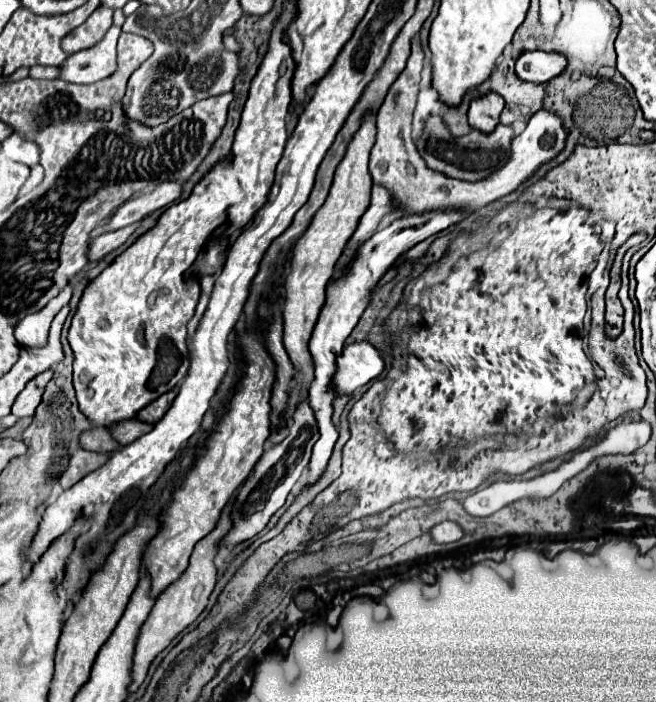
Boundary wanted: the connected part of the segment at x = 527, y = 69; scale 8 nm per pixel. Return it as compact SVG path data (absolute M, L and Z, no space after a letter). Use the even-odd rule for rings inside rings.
M524 52L518 62L516 62L516 74L524 78L526 82L536 82L536 84L546 84L552 78L560 76L568 66L566 56L558 52Z

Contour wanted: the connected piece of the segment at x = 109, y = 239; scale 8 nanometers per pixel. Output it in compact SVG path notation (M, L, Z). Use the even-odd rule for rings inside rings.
M132 224L132 226L126 226L126 228L120 228L120 230L114 230L114 232L106 232L106 234L100 234L96 238L92 238L92 246L90 246L90 262L98 262L102 256L110 254L112 250L120 248L138 228L140 224Z

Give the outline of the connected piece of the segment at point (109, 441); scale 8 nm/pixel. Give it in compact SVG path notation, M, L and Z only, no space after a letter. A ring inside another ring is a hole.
M88 430L80 436L80 444L88 452L100 452L100 454L114 454L120 450L120 444L110 436L108 430Z

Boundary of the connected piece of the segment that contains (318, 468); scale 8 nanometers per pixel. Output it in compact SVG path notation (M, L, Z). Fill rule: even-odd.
M458 208L430 210L430 212L420 212L420 214L404 214L402 218L394 220L388 228L378 230L376 238L372 238L372 242L364 242L364 250L360 250L360 258L356 260L356 270L352 270L352 274L348 274L348 278L344 278L344 282L340 282L340 286L328 286L328 290L326 290L328 310L320 312L320 318L316 322L312 338L308 342L308 350L310 350L312 360L314 360L314 380L312 380L310 390L308 390L308 400L310 400L310 406L314 408L316 420L318 420L320 438L314 444L310 466L308 466L310 474L308 474L306 482L302 484L302 488L308 488L322 478L326 464L332 456L332 448L334 448L334 442L338 438L338 430L332 424L332 412L334 412L332 402L336 398L332 378L336 374L336 358L340 356L346 338L350 336L352 328L358 324L364 308L368 306L376 282L380 280L380 276L384 276L384 272L390 268L390 264L396 262L396 258L400 254L404 254L406 250L410 250L418 242L426 240L428 236L434 236L434 234L446 230L448 226L462 222L468 214L470 214L468 210L458 210Z

